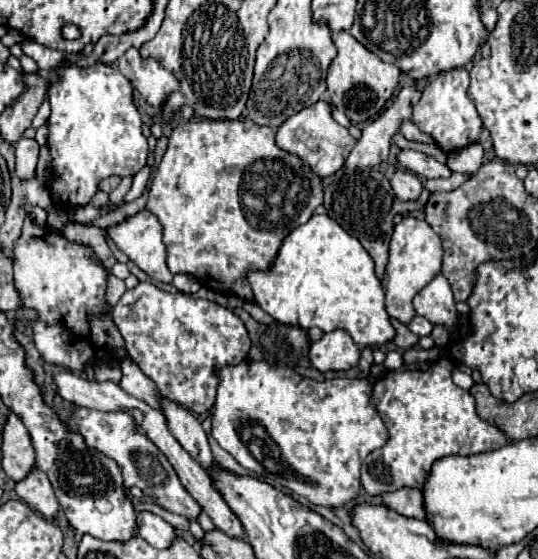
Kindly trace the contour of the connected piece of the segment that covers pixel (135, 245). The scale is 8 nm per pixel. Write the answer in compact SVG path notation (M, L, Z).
M137 212L127 222L109 228L109 236L117 248L153 280L167 284L173 280L173 274L167 268L167 250L161 240L161 224L151 212Z

